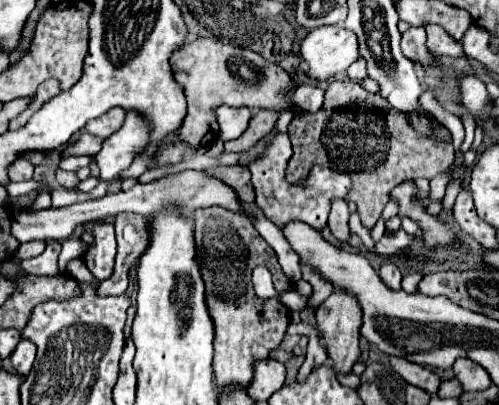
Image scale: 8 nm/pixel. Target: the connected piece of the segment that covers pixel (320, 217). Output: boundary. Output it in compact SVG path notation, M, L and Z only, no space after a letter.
M287 133L273 134L267 140L267 148L261 154L261 158L249 162L249 172L251 172L251 184L255 188L255 202L261 206L261 210L265 212L265 216L277 224L277 228L283 228L287 222L299 220L309 224L311 228L315 228L317 232L321 232L327 224L327 214L329 214L329 198L337 196L337 198L345 198L349 192L349 176L343 172L337 172L333 168L315 164L311 168L309 178L305 180L305 184L293 186L285 180L285 171L290 157L292 156L292 144Z

